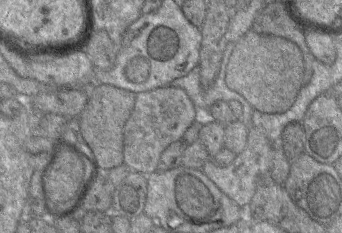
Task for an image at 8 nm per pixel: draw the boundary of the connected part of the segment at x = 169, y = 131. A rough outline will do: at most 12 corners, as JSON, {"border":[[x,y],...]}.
{"border":[[181,88],[137,93],[123,163],[145,176],[201,116]]}

